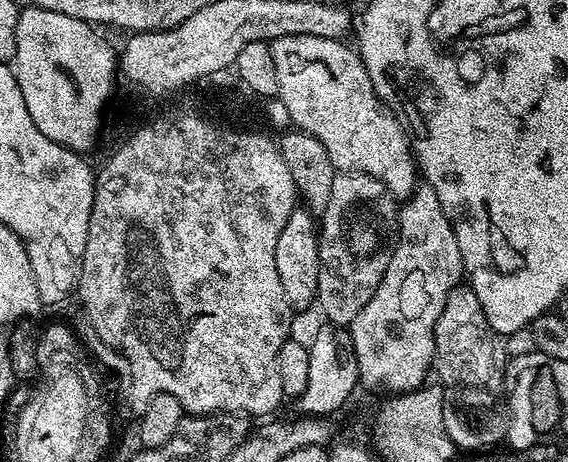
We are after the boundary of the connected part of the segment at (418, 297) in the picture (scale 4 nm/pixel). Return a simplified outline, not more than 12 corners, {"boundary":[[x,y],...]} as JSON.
{"boundary":[[437,193],[398,208],[395,248],[349,324],[359,382],[424,386],[465,275]]}

